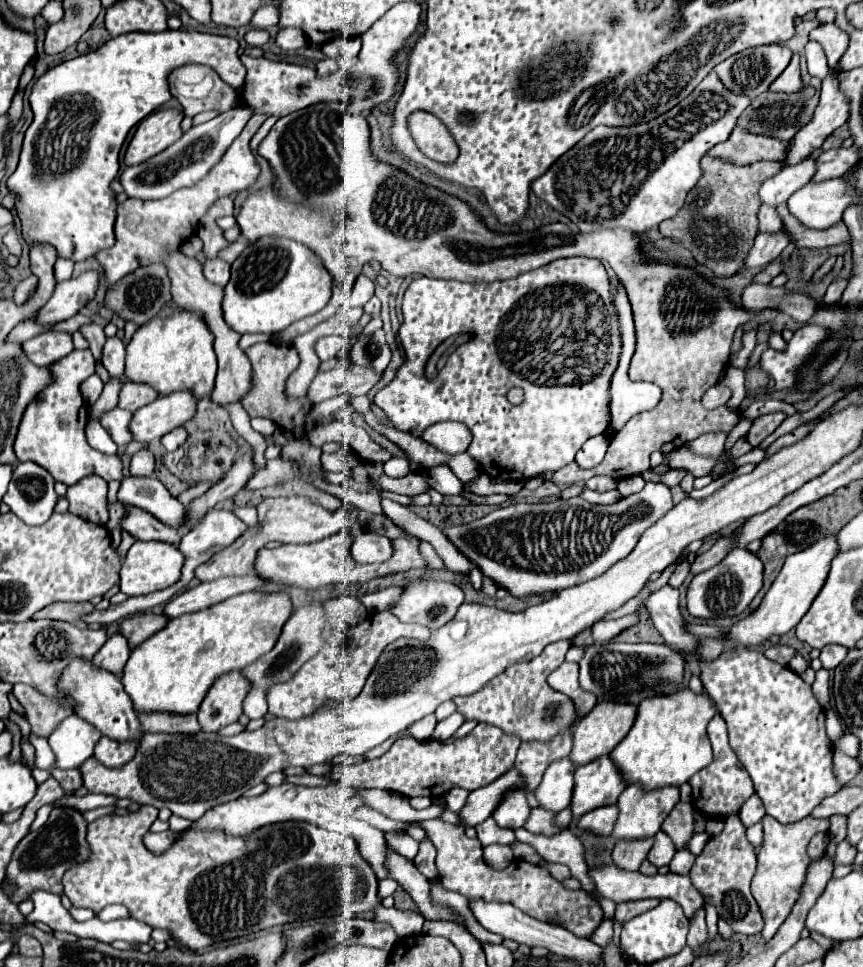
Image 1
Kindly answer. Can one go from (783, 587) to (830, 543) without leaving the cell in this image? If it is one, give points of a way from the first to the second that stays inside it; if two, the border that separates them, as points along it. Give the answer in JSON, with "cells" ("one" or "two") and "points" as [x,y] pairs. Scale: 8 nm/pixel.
{"cells":"one","points":[[812,569]]}

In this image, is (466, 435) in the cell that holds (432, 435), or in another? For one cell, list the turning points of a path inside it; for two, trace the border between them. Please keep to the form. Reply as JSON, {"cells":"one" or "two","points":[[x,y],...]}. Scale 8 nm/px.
{"cells":"one","points":[[449,432]]}

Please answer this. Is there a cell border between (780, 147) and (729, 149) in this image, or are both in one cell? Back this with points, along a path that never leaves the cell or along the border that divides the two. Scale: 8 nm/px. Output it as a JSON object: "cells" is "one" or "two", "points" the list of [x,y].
{"cells":"one","points":[[754,150]]}

